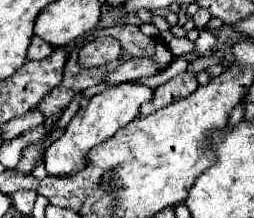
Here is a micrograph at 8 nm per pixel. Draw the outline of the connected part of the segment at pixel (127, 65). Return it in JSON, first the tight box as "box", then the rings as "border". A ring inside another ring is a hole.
{"box":[109,58,157,84],"border":[[[133,58],[123,62],[113,74],[109,74],[109,82],[121,84],[121,82],[133,82],[141,76],[153,76],[157,74],[157,64],[151,58]]]}

